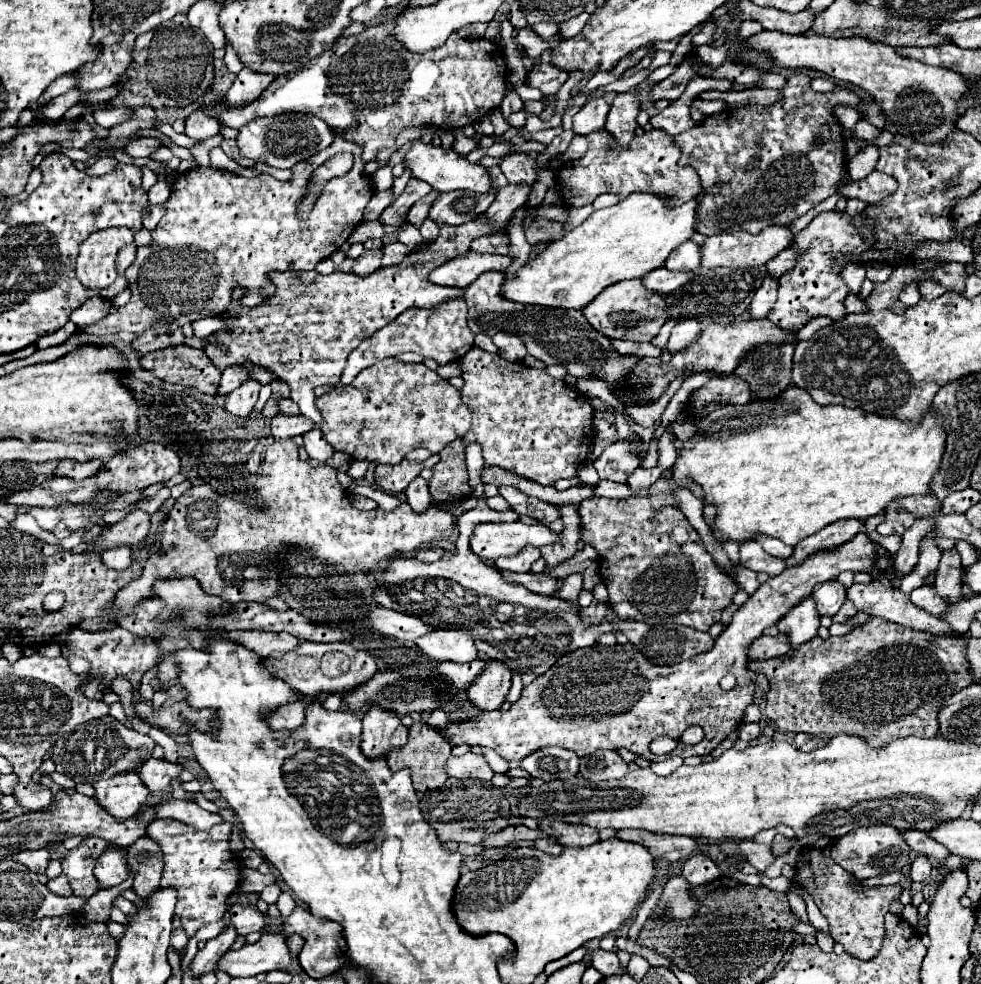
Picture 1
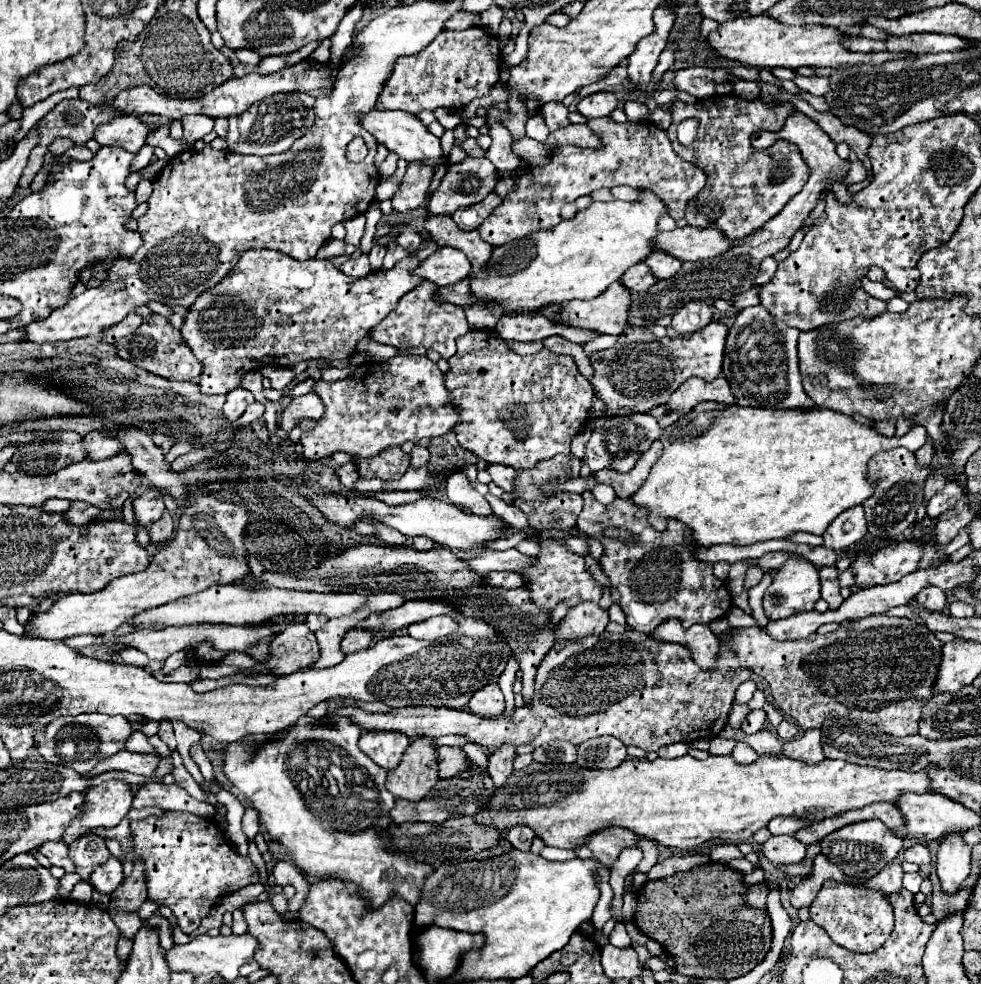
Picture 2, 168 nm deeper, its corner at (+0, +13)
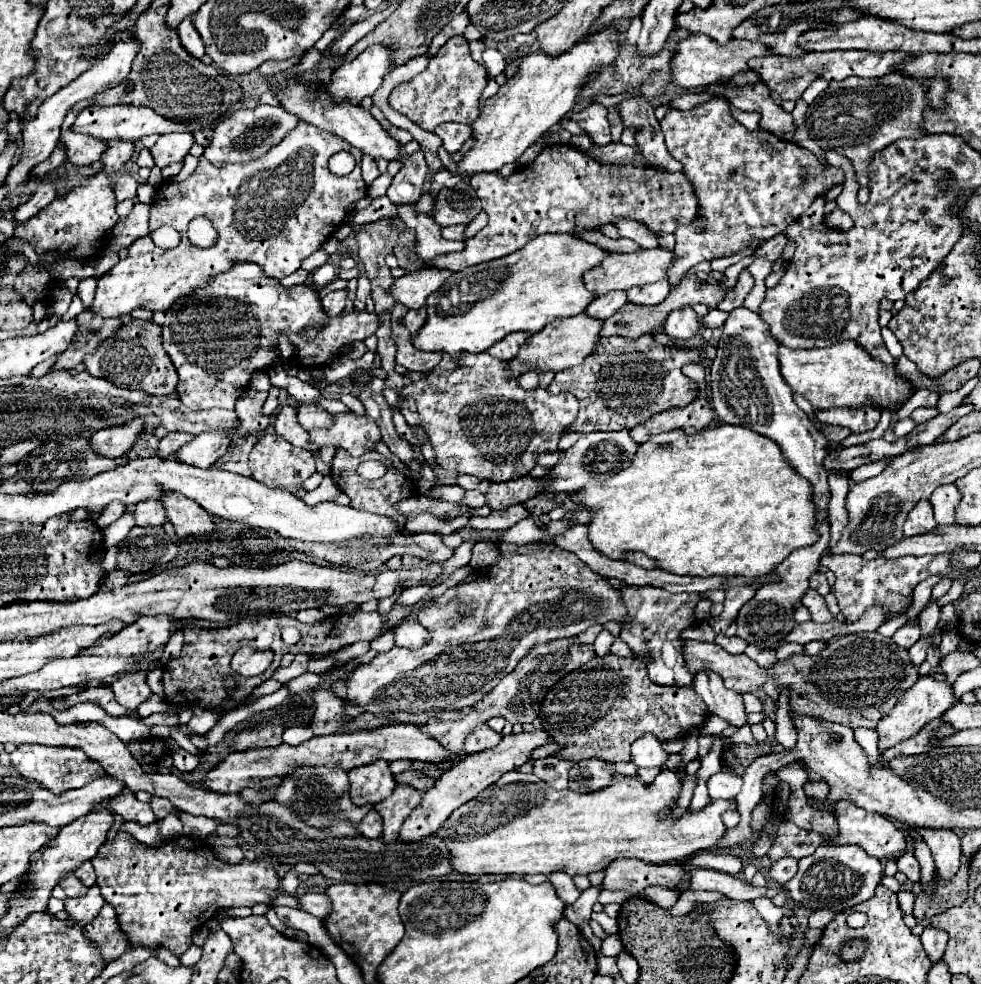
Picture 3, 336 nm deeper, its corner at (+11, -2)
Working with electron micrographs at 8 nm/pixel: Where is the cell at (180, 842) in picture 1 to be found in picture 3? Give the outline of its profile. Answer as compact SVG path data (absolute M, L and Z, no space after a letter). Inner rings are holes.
M120 832L112 842L106 840L100 846L96 858L92 858L92 866L98 876L96 884L102 892L102 898L114 906L120 930L126 934L130 946L142 946L148 950L168 948L178 958L188 950L192 932L206 922L206 914L208 920L212 920L224 908L254 906L260 902L270 904L280 892L280 878L270 862L242 860L240 864L224 864L216 858L210 846L188 836L172 838L160 846L146 846L128 836L128 832Z

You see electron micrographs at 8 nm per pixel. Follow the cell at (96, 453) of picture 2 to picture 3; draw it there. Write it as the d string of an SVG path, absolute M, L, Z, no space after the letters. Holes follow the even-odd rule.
M134 418L130 422L124 422L118 426L108 426L108 428L94 432L90 438L90 444L96 454L120 458L134 446L142 428L144 428L142 418Z

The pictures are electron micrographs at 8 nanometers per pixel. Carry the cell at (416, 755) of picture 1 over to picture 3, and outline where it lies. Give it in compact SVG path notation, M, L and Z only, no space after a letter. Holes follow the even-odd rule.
M396 784L394 792L388 796L388 800L382 800L374 806L374 810L382 816L382 840L384 844L392 844L392 840L398 840L400 826L408 818L408 814L420 804L422 792L404 784Z

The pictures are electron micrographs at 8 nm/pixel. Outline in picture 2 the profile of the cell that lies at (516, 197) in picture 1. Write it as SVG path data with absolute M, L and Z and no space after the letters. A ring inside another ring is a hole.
M491 191L491 195L487 195L483 201L479 201L477 205L471 205L471 207L465 207L465 209L457 209L453 213L453 219L455 223L459 225L459 229L463 231L473 231L477 225L481 225L485 221L487 215L493 213L493 209L497 209L499 205L503 203L503 199Z

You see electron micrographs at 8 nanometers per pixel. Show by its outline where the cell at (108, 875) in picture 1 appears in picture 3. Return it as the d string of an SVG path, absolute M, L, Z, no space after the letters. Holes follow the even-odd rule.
M92 886L84 898L66 898L64 908L68 912L68 924L90 924L100 908L104 906L104 898L98 886Z

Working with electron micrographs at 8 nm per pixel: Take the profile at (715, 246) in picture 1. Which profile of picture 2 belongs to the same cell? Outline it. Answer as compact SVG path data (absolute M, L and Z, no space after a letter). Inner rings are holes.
M687 225L675 231L661 231L655 237L655 249L667 251L683 261L701 261L723 255L733 245L719 229L695 229Z

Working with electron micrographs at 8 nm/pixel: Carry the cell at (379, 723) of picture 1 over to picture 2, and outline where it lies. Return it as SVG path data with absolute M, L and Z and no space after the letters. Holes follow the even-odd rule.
M361 733L359 747L383 769L393 769L399 765L403 751L409 741L403 733Z

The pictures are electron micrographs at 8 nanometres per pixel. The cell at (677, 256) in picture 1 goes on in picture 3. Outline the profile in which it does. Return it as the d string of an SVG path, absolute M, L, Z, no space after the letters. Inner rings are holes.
M658 280L654 284L646 284L640 288L630 288L626 292L628 302L632 304L660 304L670 292L670 286L666 280Z

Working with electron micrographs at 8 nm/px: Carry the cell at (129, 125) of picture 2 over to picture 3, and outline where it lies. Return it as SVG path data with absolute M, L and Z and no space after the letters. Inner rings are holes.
M93 98L76 103L68 111L61 126L60 146L64 148L68 162L74 166L88 166L88 164L96 162L102 156L102 152L108 148L108 144L104 144L102 140L96 140L92 136L84 136L84 134L76 134L71 130L76 116L93 103Z

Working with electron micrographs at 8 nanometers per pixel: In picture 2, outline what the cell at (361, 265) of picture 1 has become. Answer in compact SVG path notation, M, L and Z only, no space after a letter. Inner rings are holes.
M361 253L355 259L349 259L341 265L343 273L349 277L365 277L367 273L371 273L371 265L369 265L369 257L365 253Z

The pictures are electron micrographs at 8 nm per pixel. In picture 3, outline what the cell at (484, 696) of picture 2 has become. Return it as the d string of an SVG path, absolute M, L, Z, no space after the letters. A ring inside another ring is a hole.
M486 724L478 726L468 738L466 738L466 744L464 744L464 750L466 754L476 754L476 752L484 752L488 748L494 748L496 744L500 744L502 736L494 730L490 730Z

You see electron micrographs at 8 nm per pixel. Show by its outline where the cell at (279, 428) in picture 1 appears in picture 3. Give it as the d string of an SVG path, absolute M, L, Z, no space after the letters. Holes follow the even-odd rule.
M302 404L298 408L298 424L304 430L328 428L328 424L332 424L332 414L326 412L324 408L316 406L316 404Z

